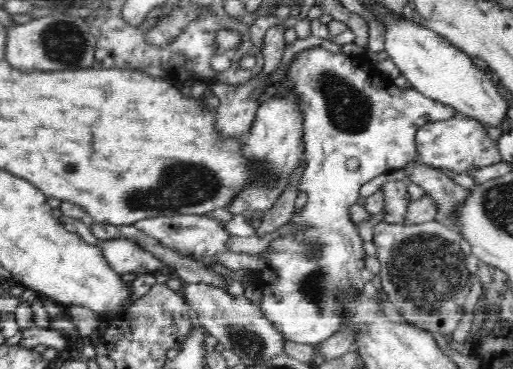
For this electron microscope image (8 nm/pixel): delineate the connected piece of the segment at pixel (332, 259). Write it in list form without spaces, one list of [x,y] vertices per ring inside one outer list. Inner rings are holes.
[[[321,45],[314,46],[308,49],[300,51],[294,60],[291,60],[288,70],[284,74],[284,78],[280,84],[275,83],[276,91],[270,99],[282,99],[284,101],[290,101],[290,104],[294,104],[294,108],[298,109],[299,124],[302,125],[302,148],[303,148],[303,163],[302,170],[299,171],[298,182],[294,183],[294,188],[296,191],[304,192],[308,195],[308,203],[303,208],[301,213],[293,216],[292,223],[296,225],[302,225],[303,223],[308,223],[310,227],[308,232],[302,232],[302,234],[296,234],[296,236],[288,238],[280,238],[280,240],[274,240],[274,244],[271,244],[269,249],[273,252],[267,257],[262,256],[260,253],[255,255],[238,254],[231,252],[216,253],[214,255],[202,256],[199,262],[203,264],[212,265],[220,264],[231,271],[239,270],[252,270],[256,271],[257,279],[256,283],[258,288],[263,293],[261,298],[260,308],[264,313],[266,319],[270,321],[270,324],[274,325],[274,328],[284,339],[293,339],[298,343],[310,344],[316,346],[318,342],[326,340],[328,336],[332,336],[336,331],[339,330],[338,317],[334,314],[334,301],[331,300],[330,294],[332,292],[332,287],[335,284],[354,284],[354,287],[362,287],[366,283],[361,278],[361,269],[364,267],[363,257],[365,252],[363,251],[363,240],[359,236],[356,228],[356,224],[348,217],[348,210],[351,205],[361,201],[361,195],[359,193],[360,187],[366,182],[370,182],[372,178],[380,176],[383,172],[398,169],[407,159],[418,158],[418,151],[416,151],[414,146],[415,134],[418,132],[418,128],[426,122],[434,122],[446,118],[452,118],[458,111],[450,104],[440,102],[434,98],[428,98],[425,94],[422,94],[419,90],[414,87],[398,86],[393,83],[392,80],[385,78],[379,74],[376,70],[376,66],[372,64],[360,64],[358,59],[353,53],[348,53],[349,51],[344,51],[343,53],[330,52],[326,48],[322,48]],[[323,244],[325,247],[321,253],[319,260],[313,260],[307,257],[304,253],[311,245]]]

